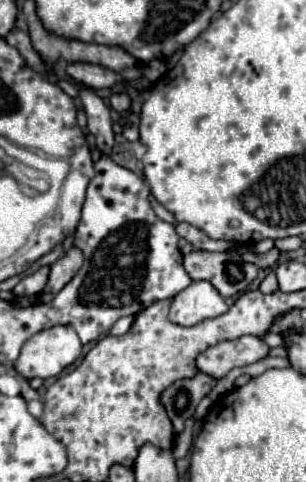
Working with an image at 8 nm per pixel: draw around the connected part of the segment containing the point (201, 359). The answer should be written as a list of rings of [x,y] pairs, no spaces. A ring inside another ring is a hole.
[[[242,336],[238,340],[226,340],[226,342],[218,342],[218,346],[210,346],[196,358],[196,364],[200,372],[220,380],[232,368],[254,364],[266,358],[268,352],[270,346],[262,338]]]

